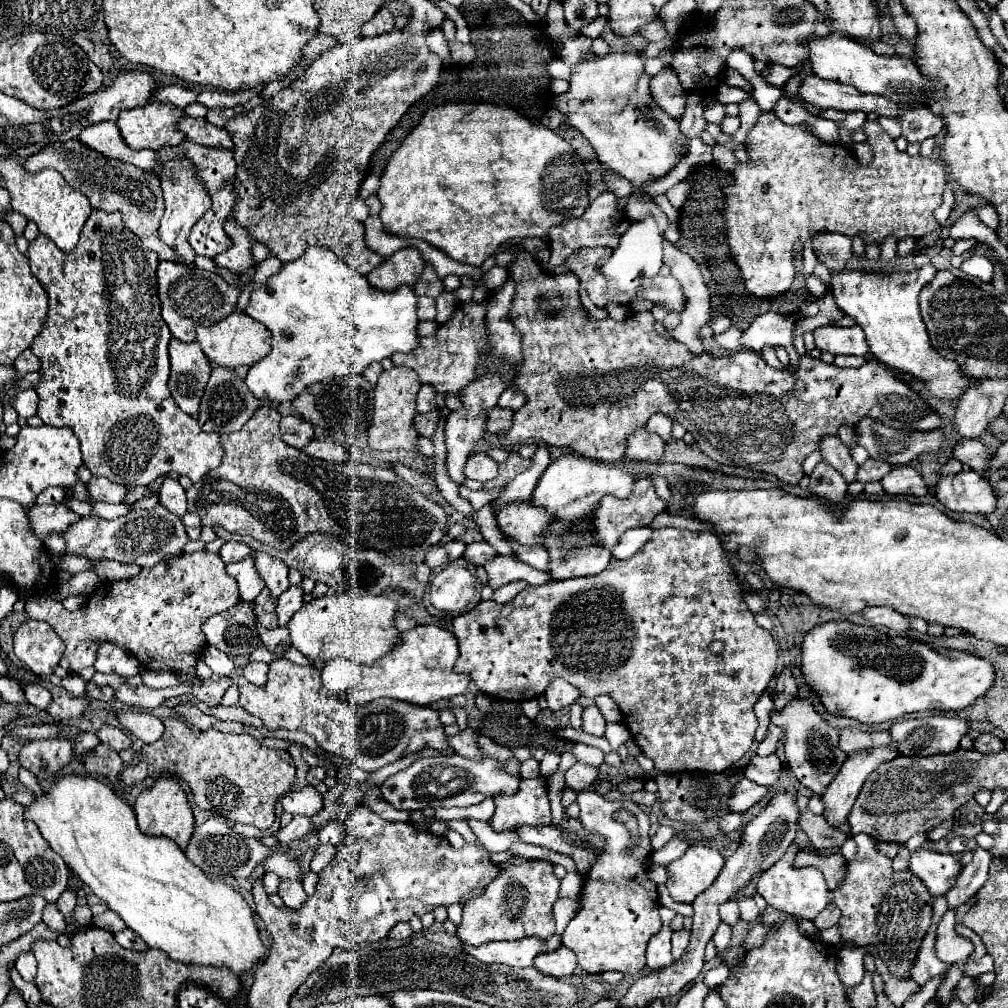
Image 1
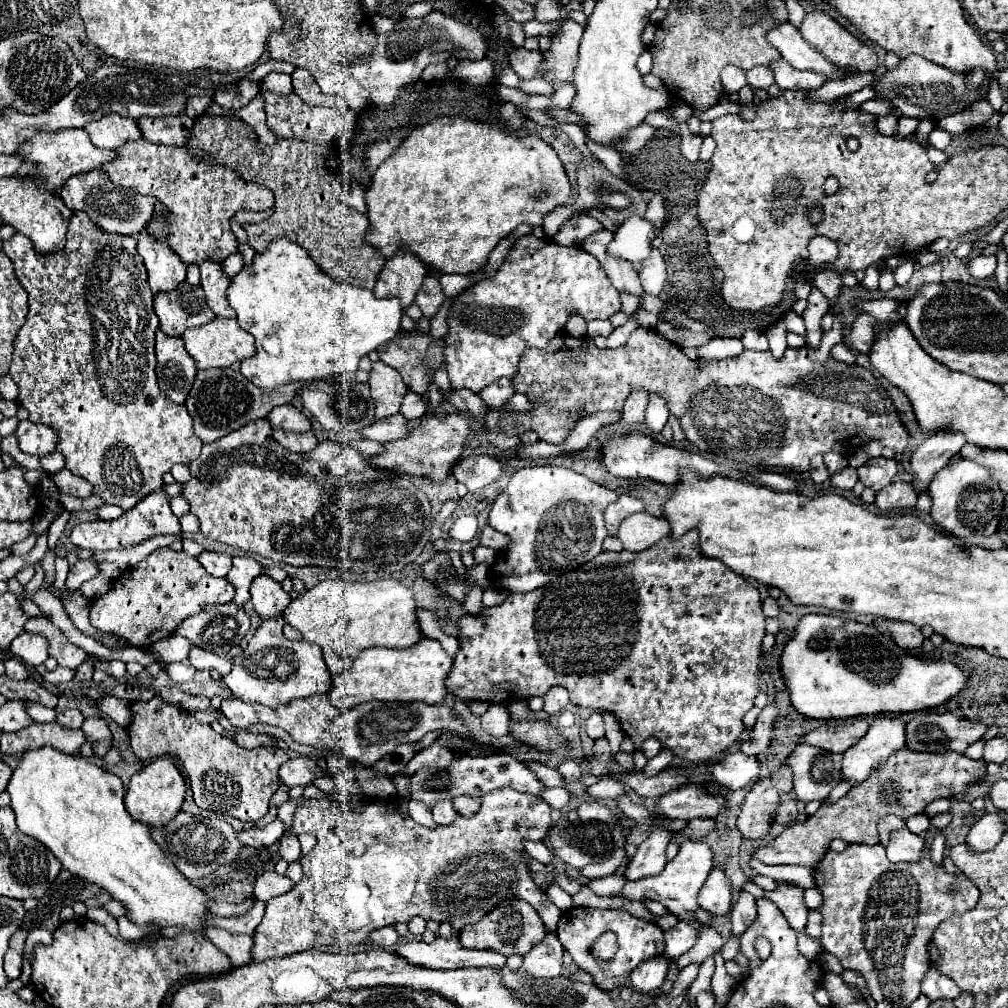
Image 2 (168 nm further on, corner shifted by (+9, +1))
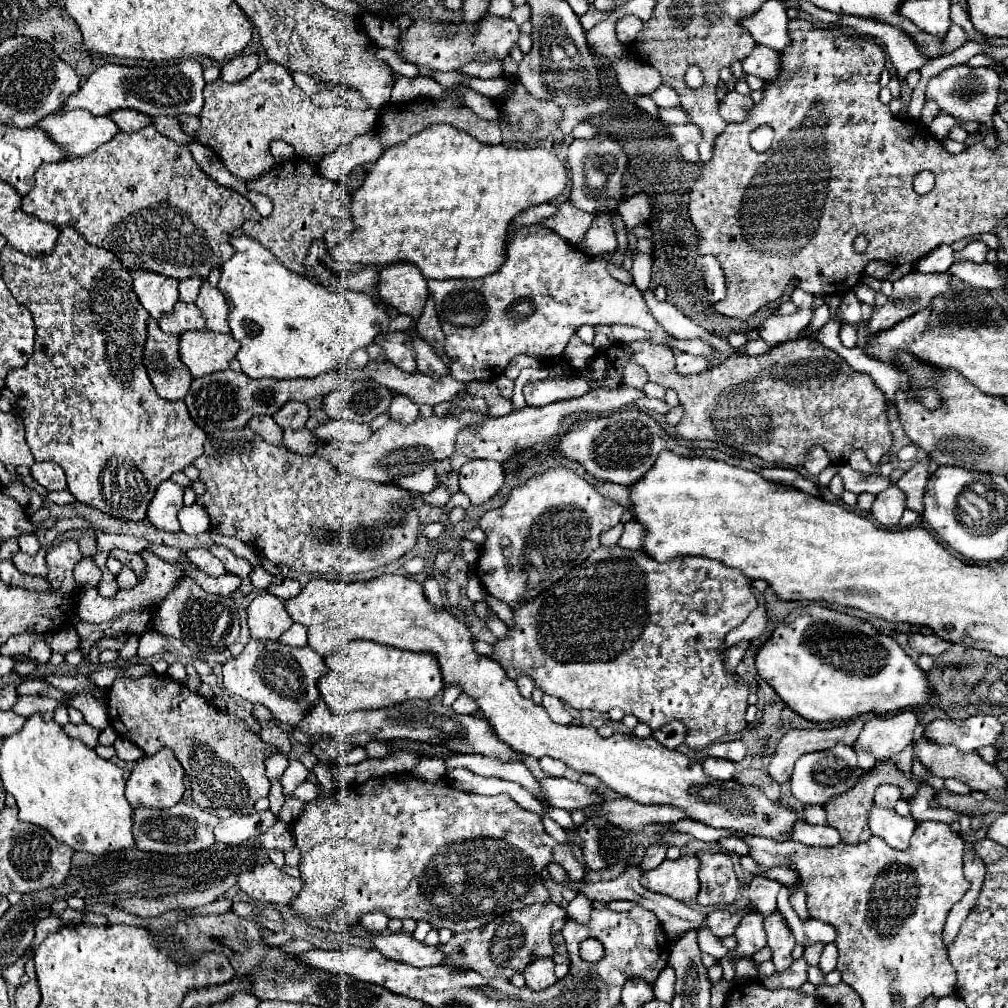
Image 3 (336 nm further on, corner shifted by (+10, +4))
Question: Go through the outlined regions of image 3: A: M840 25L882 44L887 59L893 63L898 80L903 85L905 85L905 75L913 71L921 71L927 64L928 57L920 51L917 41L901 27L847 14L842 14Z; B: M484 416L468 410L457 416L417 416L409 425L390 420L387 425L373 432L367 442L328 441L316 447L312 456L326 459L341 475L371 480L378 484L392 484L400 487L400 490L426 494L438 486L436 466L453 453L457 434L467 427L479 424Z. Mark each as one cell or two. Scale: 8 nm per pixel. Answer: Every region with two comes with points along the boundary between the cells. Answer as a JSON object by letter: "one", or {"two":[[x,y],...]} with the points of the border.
{"A":"one","B":"one"}

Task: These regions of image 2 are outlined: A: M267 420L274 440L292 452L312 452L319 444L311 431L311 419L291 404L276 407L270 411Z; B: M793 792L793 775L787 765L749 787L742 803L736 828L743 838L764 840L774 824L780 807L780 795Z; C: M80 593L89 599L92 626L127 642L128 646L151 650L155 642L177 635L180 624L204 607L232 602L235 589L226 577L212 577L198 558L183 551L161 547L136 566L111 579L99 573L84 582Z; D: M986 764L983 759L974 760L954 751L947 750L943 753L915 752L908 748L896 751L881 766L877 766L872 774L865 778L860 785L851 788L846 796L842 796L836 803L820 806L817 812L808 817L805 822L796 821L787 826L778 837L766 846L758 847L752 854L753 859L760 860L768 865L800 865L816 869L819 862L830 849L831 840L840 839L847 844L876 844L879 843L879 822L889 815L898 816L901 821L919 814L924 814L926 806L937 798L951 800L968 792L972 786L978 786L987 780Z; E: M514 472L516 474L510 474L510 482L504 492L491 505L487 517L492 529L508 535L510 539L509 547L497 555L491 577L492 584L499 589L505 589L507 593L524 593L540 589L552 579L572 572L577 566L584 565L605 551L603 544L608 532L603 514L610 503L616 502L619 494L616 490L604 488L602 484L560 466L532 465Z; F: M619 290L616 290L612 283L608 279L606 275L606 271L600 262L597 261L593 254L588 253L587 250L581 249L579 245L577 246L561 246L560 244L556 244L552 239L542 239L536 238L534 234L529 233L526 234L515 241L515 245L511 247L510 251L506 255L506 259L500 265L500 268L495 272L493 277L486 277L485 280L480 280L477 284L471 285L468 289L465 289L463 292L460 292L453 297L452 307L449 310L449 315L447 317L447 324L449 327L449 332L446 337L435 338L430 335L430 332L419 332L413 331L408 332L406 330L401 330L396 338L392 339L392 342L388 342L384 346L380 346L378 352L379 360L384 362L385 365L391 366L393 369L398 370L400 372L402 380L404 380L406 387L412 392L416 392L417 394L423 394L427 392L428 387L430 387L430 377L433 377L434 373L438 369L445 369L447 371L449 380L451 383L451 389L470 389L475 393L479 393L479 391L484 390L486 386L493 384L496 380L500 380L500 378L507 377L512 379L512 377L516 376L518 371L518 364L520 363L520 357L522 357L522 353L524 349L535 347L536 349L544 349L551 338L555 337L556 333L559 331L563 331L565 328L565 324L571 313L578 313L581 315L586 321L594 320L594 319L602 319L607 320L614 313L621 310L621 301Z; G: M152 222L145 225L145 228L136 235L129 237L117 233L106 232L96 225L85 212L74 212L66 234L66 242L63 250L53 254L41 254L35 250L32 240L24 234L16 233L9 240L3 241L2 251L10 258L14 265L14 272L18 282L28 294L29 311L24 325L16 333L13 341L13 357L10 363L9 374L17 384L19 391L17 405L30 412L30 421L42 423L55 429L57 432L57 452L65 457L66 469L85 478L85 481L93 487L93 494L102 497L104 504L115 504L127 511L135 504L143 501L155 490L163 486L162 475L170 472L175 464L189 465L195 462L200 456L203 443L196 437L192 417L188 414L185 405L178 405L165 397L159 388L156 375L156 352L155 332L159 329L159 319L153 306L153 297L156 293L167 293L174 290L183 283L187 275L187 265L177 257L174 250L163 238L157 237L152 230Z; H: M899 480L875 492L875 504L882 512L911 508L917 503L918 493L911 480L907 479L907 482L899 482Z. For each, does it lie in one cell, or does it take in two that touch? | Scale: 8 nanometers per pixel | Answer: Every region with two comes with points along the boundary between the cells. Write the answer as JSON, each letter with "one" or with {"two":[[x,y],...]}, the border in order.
{"A":{"two":[[272,430],[276,428],[288,432],[310,431]]},"B":"one","C":{"two":[[113,579],[106,591],[89,599]]},"D":"one","E":"one","F":{"two":[[445,337],[444,360],[446,368]]},"G":{"two":[[135,237],[136,249],[147,272],[148,287],[154,295]]},"H":"one"}

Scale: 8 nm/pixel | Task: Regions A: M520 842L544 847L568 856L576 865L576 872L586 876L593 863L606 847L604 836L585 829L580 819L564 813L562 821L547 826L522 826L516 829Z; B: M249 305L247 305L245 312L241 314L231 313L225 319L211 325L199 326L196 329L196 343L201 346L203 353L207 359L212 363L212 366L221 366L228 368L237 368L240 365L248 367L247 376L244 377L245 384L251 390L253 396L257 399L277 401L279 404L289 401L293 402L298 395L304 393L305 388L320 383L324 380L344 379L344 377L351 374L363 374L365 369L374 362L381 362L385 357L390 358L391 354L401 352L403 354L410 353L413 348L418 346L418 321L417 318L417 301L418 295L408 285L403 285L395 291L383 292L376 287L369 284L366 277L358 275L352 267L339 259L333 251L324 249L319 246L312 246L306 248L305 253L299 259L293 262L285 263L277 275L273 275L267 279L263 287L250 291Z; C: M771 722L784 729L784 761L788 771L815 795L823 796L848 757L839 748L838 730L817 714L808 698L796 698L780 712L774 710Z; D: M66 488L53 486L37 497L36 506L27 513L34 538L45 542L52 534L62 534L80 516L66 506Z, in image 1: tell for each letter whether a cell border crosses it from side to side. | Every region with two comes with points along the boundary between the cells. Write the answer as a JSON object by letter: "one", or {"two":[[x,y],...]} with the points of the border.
{"A":"one","B":{"two":[[244,312],[257,320],[271,335],[270,350],[263,358],[248,367]]},"C":"one","D":{"two":[[64,502],[50,503],[36,504]]}}

